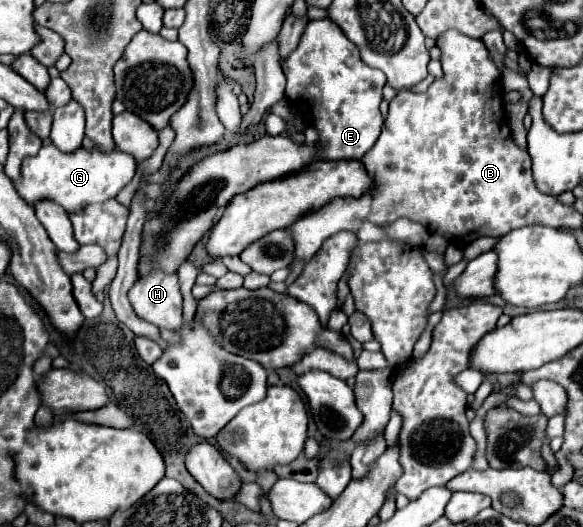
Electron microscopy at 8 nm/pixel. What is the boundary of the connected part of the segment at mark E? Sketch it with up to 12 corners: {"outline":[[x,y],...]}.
{"outline":[[330,18],[310,20],[286,98],[324,160],[378,140],[386,76]]}

